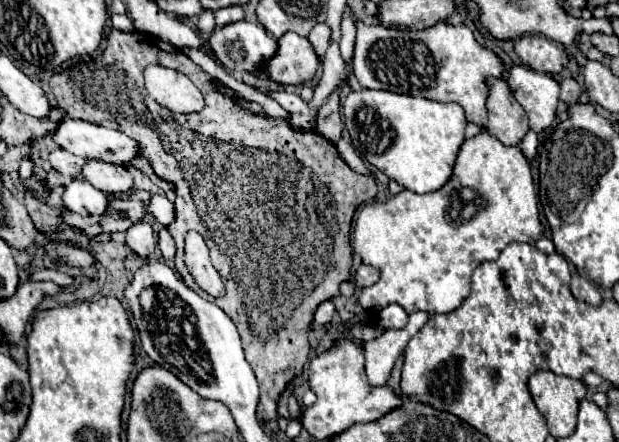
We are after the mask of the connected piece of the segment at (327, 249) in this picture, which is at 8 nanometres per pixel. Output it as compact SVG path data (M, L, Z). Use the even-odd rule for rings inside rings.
M111 30L111 34L107 36L107 48L99 58L89 64L79 64L61 74L55 74L49 80L49 86L59 108L67 112L67 118L79 118L99 126L115 128L135 138L143 148L143 158L151 162L155 174L177 188L177 212L173 224L169 226L169 232L177 246L177 254L173 258L175 268L189 288L193 288L209 302L221 306L221 310L237 326L245 350L245 360L251 364L261 390L257 418L265 422L275 420L279 394L295 376L303 372L303 366L307 362L307 330L319 302L339 296L339 284L351 278L351 218L361 202L375 198L375 178L353 172L341 160L335 144L331 144L321 134L313 130L297 130L283 118L259 116L243 110L235 98L219 92L217 80L205 74L201 66L191 62L179 48L155 36L147 36L145 32ZM149 64L167 66L189 76L205 96L203 112L173 114L171 110L159 106L155 100L149 100L143 86L143 66ZM189 230L197 230L209 246L211 262L221 274L227 288L225 298L211 298L207 292L201 292L193 276L187 272L183 262L183 244Z

